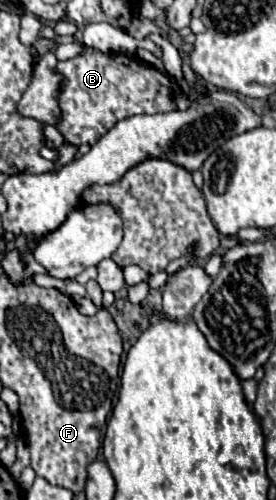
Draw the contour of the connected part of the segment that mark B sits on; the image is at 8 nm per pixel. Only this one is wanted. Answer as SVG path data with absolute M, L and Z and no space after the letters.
M83 46L83 52L71 60L57 62L57 72L63 76L59 102L59 122L55 128L63 134L67 144L83 146L95 144L117 122L135 114L161 114L177 110L177 84L167 74L145 66L137 56L117 54L109 56L95 48Z

